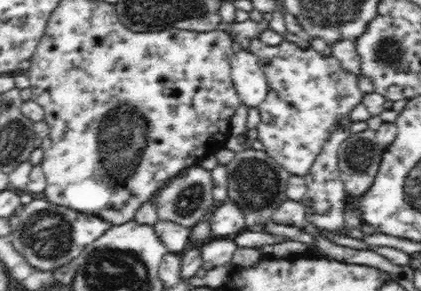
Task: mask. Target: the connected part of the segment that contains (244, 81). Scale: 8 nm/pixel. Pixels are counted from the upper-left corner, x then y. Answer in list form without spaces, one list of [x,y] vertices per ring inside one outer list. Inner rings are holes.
[[[242,49],[234,54],[230,75],[245,107],[258,108],[265,101],[269,85],[259,59],[251,51]]]

